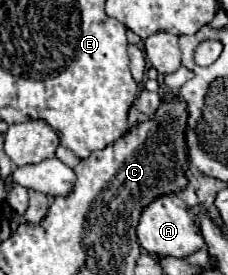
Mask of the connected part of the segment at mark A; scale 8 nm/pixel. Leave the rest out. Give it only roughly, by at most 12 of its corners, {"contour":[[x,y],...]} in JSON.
{"contour":[[175,195],[147,205],[137,225],[155,257],[185,259],[205,247]]}

